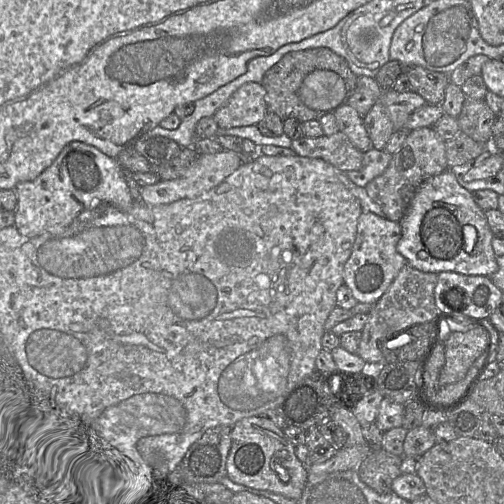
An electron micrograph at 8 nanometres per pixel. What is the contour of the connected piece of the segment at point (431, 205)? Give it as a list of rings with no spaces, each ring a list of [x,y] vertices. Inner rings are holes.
[[[450,168],[428,178],[417,188],[400,225],[402,236],[397,243],[397,251],[405,257],[407,264],[420,271],[451,271],[491,277],[498,270],[497,256],[492,247],[494,234],[488,225],[485,211],[478,206],[473,193],[459,184]]]

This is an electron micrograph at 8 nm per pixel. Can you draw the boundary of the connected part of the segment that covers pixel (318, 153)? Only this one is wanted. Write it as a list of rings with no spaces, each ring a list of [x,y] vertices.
[[[341,131],[329,136],[294,139],[290,148],[299,156],[322,159],[344,172],[360,170],[363,165],[364,153]]]

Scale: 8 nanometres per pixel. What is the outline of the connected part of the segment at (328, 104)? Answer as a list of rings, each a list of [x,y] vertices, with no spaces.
[[[318,47],[285,54],[264,74],[261,85],[265,89],[268,113],[276,114],[282,120],[294,118],[303,123],[319,120],[347,104],[357,79],[343,57],[328,48]]]

